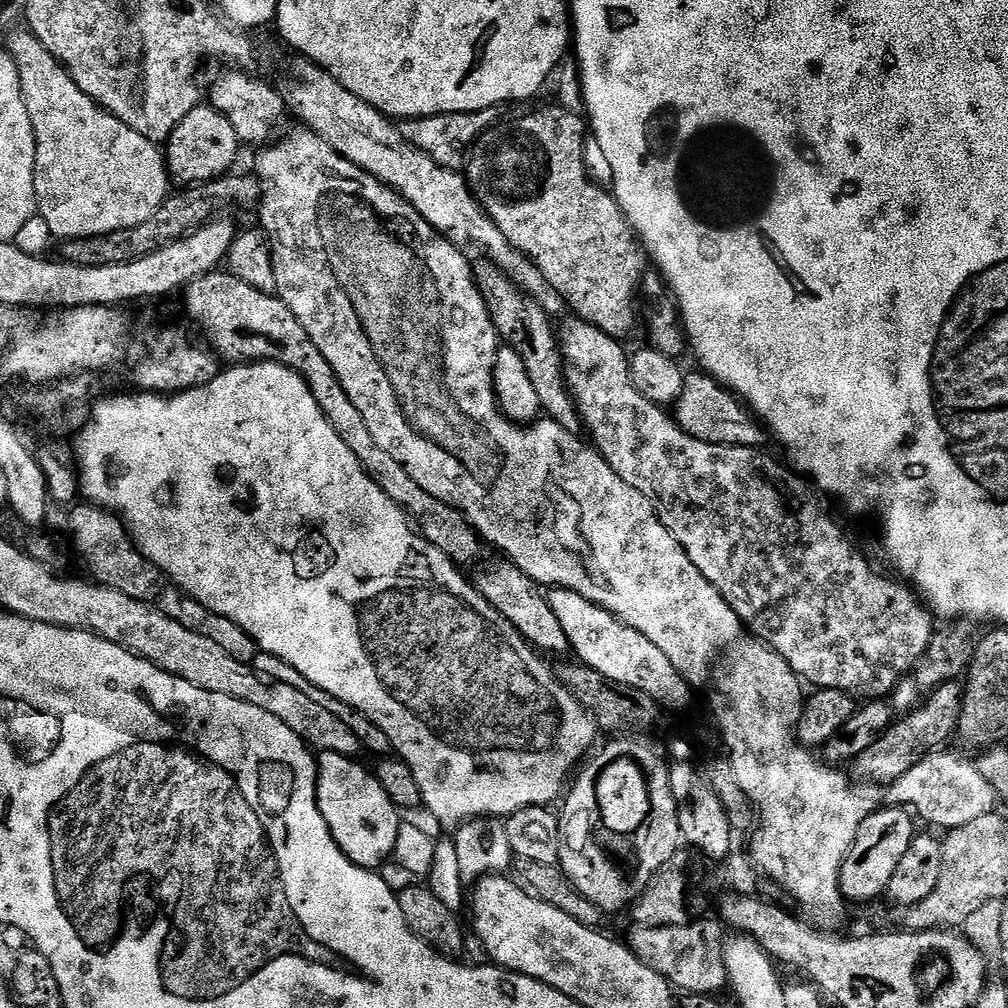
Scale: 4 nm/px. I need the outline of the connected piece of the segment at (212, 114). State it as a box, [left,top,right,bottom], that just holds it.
[166,106,242,186]

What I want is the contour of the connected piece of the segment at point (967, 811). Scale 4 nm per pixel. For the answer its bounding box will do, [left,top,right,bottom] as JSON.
[885,751,998,830]

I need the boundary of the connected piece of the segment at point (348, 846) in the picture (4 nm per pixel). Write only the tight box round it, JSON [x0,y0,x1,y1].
[316,752,402,869]

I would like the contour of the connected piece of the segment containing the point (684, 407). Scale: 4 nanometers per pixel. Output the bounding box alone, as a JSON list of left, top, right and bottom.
[674,370,766,449]

